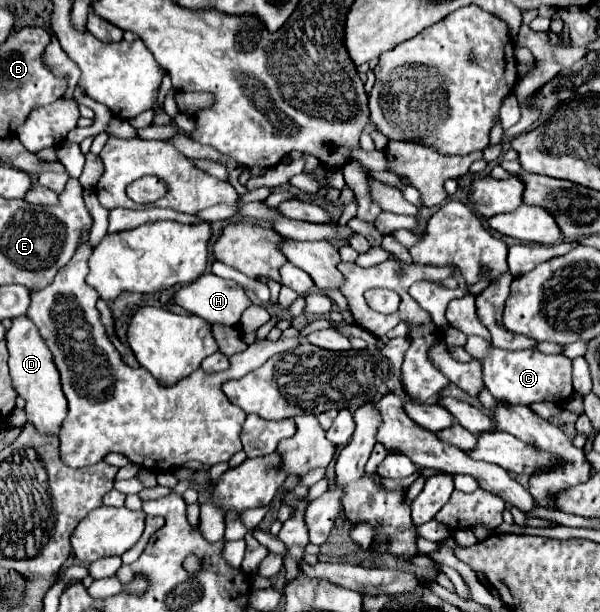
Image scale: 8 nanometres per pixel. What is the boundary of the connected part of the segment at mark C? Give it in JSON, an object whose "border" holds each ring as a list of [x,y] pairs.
{"border":[[[467,336],[463,348],[473,356],[473,360],[481,362],[483,382],[497,400],[507,400],[511,404],[565,402],[573,394],[571,360],[563,354],[541,354],[535,350],[499,350],[481,336]]]}

